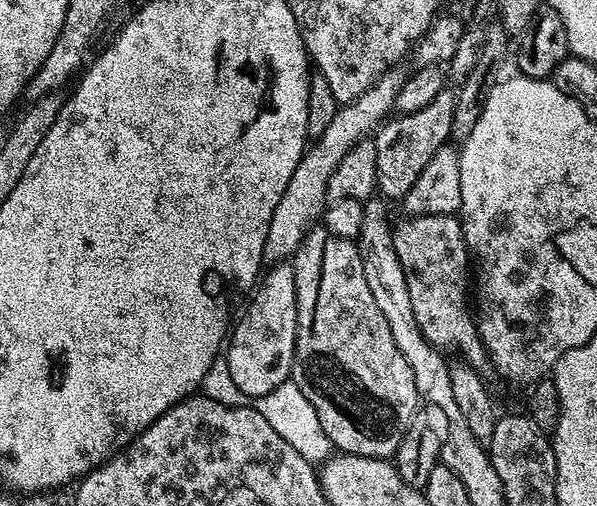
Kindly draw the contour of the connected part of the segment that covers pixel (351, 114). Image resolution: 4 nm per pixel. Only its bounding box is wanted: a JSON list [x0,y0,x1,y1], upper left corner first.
[263,66,408,266]

